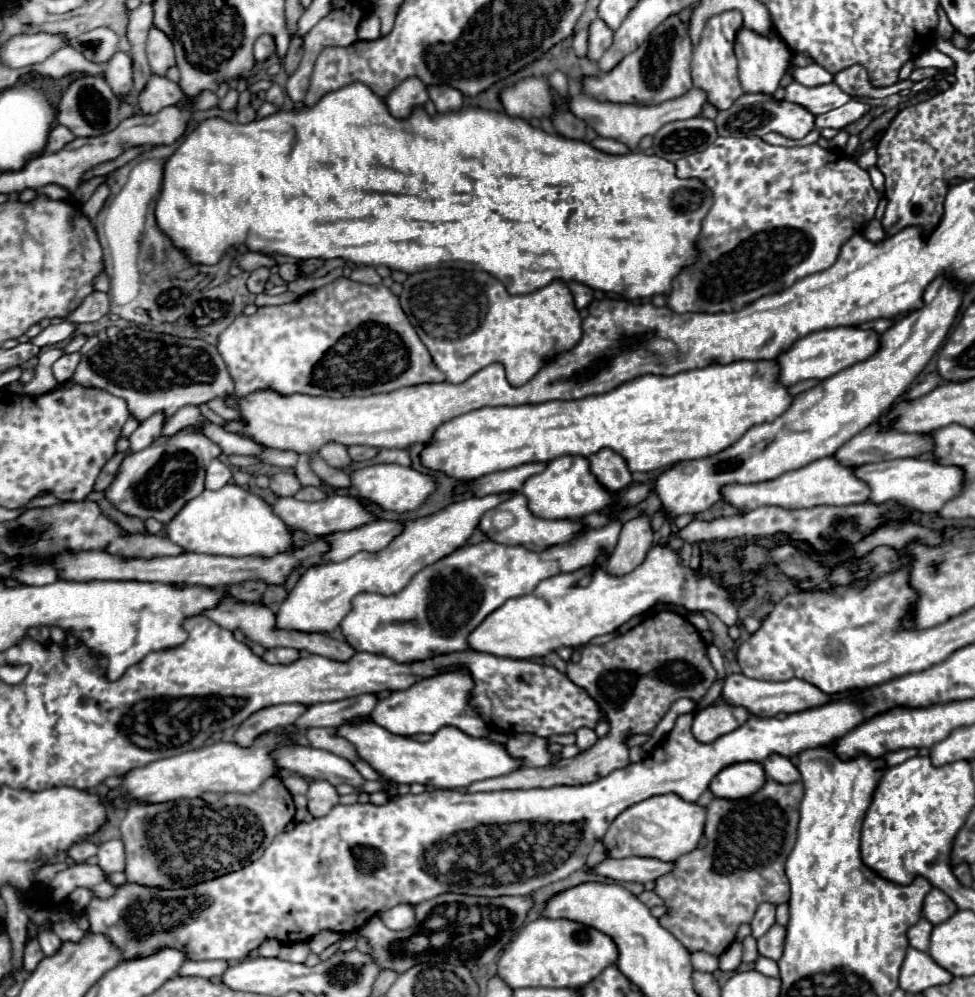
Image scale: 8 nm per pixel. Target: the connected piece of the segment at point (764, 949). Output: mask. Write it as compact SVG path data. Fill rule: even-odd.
M774 924L762 938L758 938L758 954L770 960L778 960L784 950L784 936L786 936L786 928Z

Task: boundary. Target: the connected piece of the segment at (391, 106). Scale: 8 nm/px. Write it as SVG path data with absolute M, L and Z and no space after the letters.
M412 76L402 80L386 98L386 106L392 116L396 118L406 118L414 106L422 106L428 100L426 84Z

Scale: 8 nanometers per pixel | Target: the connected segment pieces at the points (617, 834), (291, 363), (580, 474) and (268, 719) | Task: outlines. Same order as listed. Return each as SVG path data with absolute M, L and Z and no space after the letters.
M662 794L642 800L630 808L626 808L618 818L610 824L602 844L612 858L656 858L664 862L674 862L676 858L692 852L704 832L706 810L698 804L684 802L676 794Z
M336 278L334 282L312 290L296 302L284 306L258 308L254 316L238 316L222 334L216 344L228 374L234 380L234 392L224 396L228 408L240 408L240 398L256 390L272 390L280 396L306 394L306 396L374 396L394 392L404 386L444 382L446 376L436 368L430 352L418 338L408 316L400 308L398 298L382 284L368 286L352 282L350 278Z
M564 456L552 460L542 474L534 474L522 486L522 494L528 500L528 508L534 516L546 520L580 518L590 512L598 512L610 504L610 492L604 490L588 468L588 460L582 456Z
M278 704L278 706L268 706L258 712L254 712L248 720L242 722L242 726L236 730L234 740L242 748L250 748L254 744L254 738L262 732L268 732L272 728L288 728L294 724L296 718L300 718L308 706L304 704Z

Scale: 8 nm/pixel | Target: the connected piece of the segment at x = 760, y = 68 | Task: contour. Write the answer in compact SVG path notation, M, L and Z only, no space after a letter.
M740 28L740 32L736 34L736 44L734 44L734 52L738 58L738 70L740 70L740 84L744 88L744 92L764 92L764 94L774 94L778 88L780 78L784 76L786 68L788 68L788 60L792 56L790 48L784 44L784 40L780 38L766 38L760 36L748 28Z

